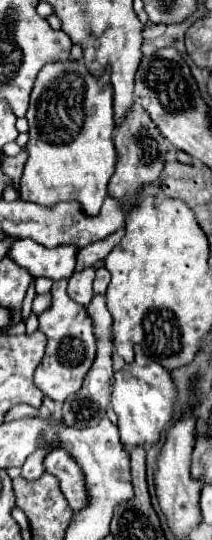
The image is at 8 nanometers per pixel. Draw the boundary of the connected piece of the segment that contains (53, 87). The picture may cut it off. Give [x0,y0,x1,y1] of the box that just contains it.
[19,60,115,216]

